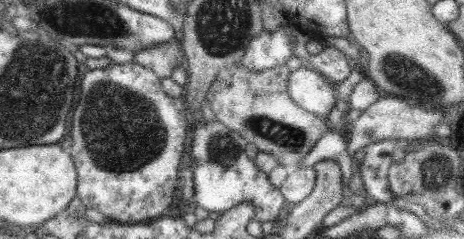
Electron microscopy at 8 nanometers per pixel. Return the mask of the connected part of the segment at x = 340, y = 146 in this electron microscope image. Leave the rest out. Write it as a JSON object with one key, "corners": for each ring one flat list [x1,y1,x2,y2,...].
{"corners":[[329,126,309,153,300,159,298,167,312,167,324,159,335,160,339,164,342,184,347,185,351,179,353,163,355,162,355,159,348,155,347,143,348,138,345,135]]}

